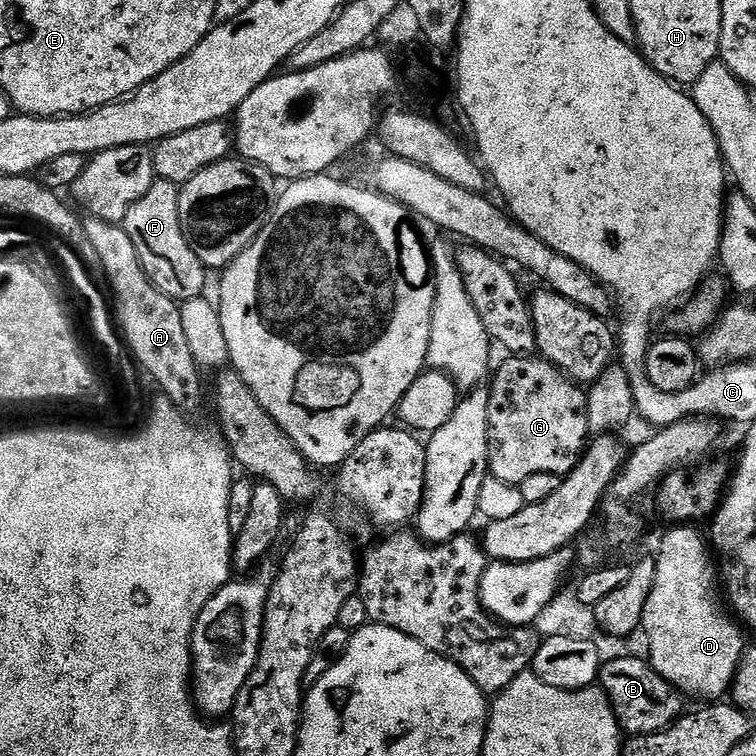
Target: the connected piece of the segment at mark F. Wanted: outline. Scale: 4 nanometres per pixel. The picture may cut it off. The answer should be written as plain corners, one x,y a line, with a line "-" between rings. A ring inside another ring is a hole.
159,178
153,180
150,190
130,206
126,214
123,227
126,234
130,234
130,242
134,242
134,250
138,250
138,258
146,270
148,277
170,299
183,302
193,300
201,295
204,288
204,263
190,250
190,242
186,242
178,202
180,201
180,188
168,180

